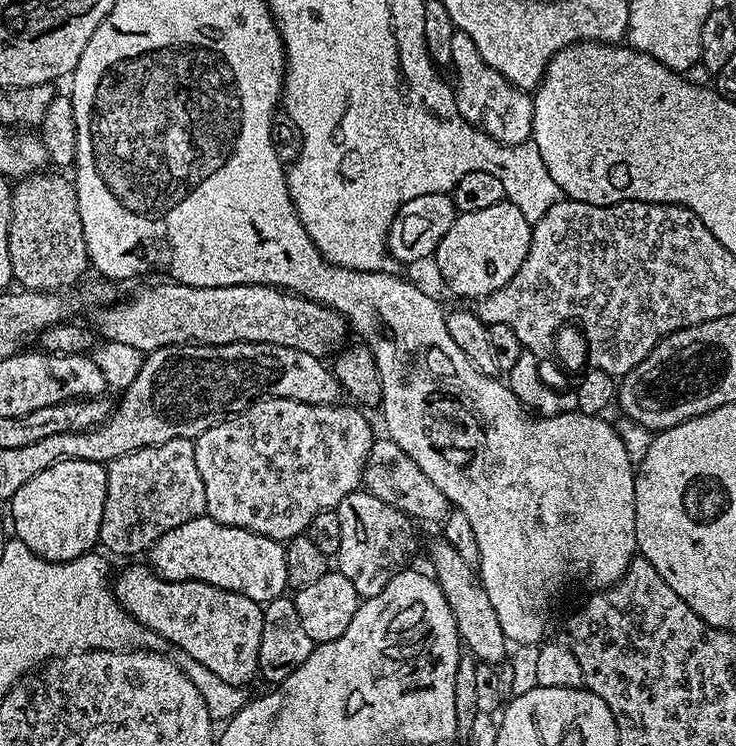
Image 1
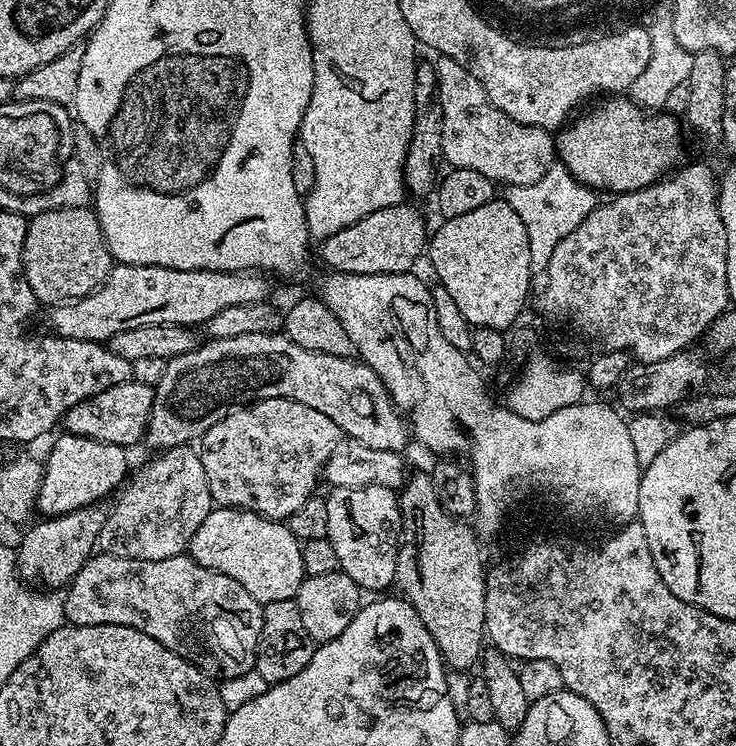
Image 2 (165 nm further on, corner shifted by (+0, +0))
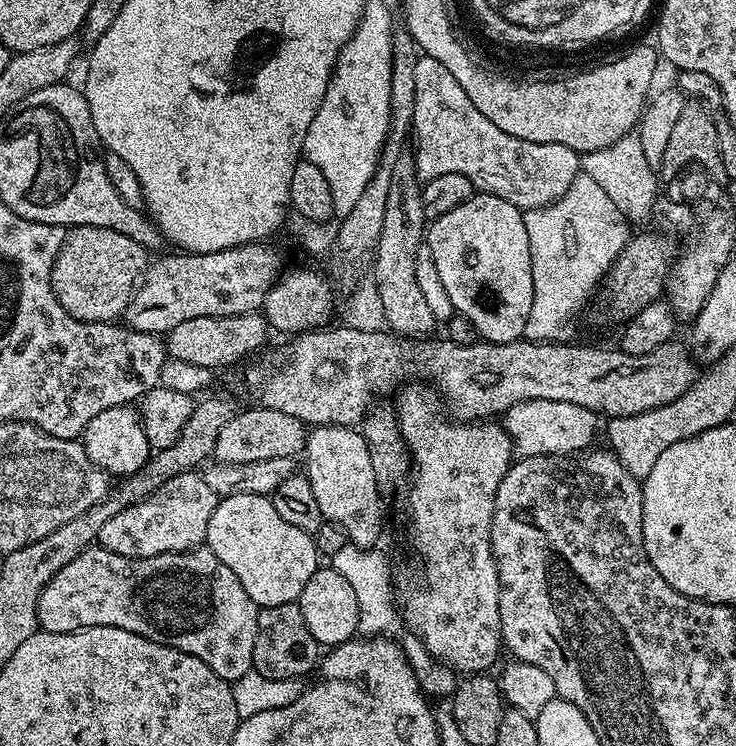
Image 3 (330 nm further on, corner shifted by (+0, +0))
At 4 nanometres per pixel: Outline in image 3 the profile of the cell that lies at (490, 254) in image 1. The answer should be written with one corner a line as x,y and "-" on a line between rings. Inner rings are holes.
489,192
473,194
462,206
454,206
450,214
442,214
442,218
431,221
426,228
426,247
434,258
434,266
438,266
438,274
442,277
442,283
446,285
446,294
450,294
450,302
453,309
459,315
470,318
474,322
477,337
483,338
489,344
501,344
502,342
514,342
524,336
526,322
530,318
530,302
534,302
534,278
530,266
530,238
526,238
526,222
524,212
515,208
510,202
502,198
492,196

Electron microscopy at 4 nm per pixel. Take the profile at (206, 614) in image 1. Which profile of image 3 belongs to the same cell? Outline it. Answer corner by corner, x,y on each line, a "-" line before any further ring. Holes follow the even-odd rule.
99,546
88,548
80,552
73,560
66,562
62,570
58,570
50,582
45,584
40,591
38,606
36,607
36,623
46,632
79,632
81,628
97,628
98,626
118,626
122,630
130,630
130,634
138,634
142,638
150,638
150,642
158,642
162,646
170,646
174,650
182,650
186,654
194,654
194,658
202,658
218,678
229,682
242,678
242,674
253,671
252,659
254,658
254,638
258,638
258,614
260,608
252,601
250,594
242,590
242,582
238,582
234,570
222,562
207,546
192,548
188,552
171,552
158,554
146,558
130,558
122,554
114,554
110,550

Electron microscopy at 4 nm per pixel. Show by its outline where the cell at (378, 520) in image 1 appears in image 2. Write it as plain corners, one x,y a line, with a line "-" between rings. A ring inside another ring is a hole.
371,484
365,488
332,488
326,496
326,519
330,521
327,540
338,554
339,571
346,573
365,593
380,594
396,584
398,550
402,539
400,502
397,493
386,486

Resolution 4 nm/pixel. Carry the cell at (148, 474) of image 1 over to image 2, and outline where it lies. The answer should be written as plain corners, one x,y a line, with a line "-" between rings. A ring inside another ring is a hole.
195,447
166,448
153,456
156,457
146,461
137,472
135,469
115,493
106,526
100,531
101,553
135,560
161,560
187,553
194,530
212,512
210,482
206,482
206,470

